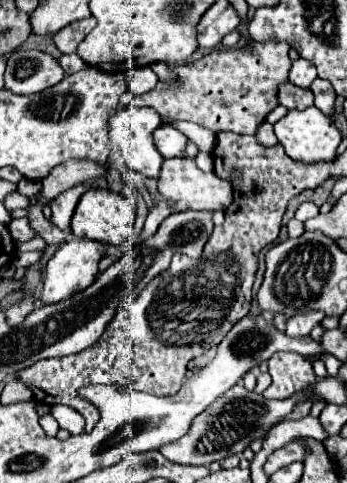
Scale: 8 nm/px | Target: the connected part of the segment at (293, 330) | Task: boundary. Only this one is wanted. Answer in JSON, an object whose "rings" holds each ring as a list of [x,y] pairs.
{"rings":[[[303,313],[287,319],[287,335],[291,337],[301,337],[309,335],[311,329],[323,321],[323,313]]]}

